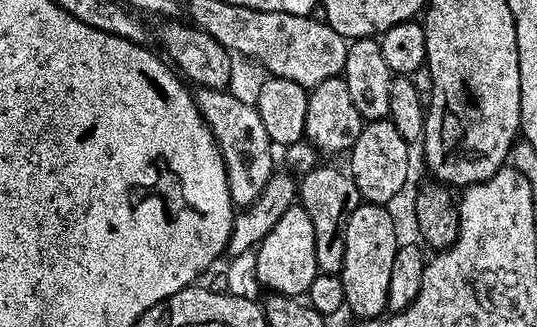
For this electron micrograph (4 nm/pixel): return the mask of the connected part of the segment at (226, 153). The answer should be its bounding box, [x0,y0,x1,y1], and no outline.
[193,87,277,209]

